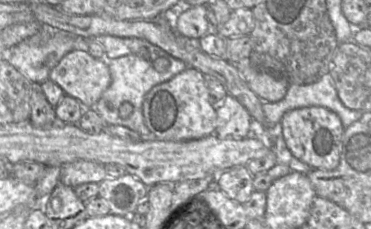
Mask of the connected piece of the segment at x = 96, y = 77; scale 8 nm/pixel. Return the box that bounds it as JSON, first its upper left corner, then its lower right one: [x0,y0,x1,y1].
[48,50,111,108]

